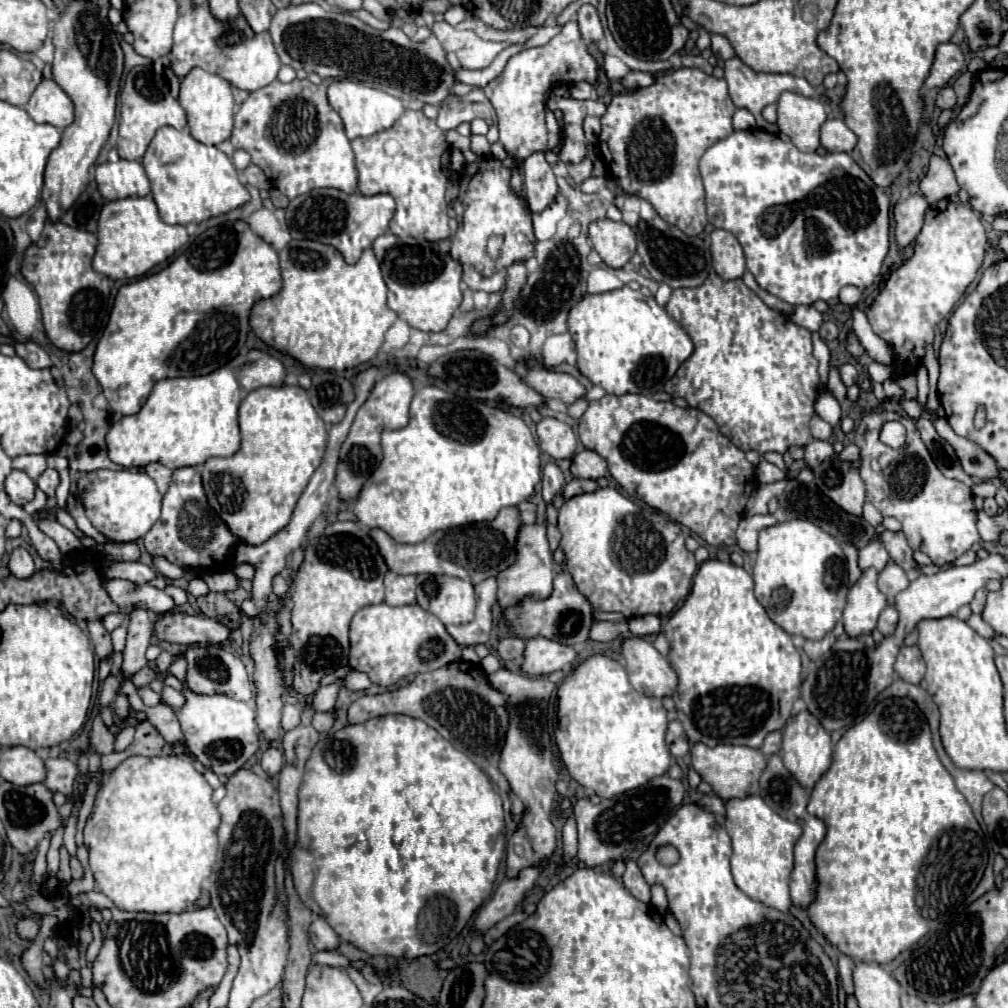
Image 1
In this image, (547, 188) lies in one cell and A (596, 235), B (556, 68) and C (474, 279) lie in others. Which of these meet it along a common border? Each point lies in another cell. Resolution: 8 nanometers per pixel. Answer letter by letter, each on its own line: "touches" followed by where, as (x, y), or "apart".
A: apart
B: touches (522, 171)
C: touches (528, 208)

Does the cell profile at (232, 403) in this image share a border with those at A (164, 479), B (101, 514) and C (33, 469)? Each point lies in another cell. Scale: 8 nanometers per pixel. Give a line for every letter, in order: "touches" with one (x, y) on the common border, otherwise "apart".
A: touches (159, 463)
B: touches (132, 467)
C: apart

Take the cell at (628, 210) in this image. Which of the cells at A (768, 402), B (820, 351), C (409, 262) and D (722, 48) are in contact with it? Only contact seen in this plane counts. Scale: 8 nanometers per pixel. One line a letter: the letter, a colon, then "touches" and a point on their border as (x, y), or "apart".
A: touches (695, 286)
B: apart
C: apart
D: apart

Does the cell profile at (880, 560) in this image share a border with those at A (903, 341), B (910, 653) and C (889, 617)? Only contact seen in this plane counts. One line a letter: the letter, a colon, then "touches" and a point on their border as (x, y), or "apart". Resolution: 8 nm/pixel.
A: apart
B: apart
C: apart

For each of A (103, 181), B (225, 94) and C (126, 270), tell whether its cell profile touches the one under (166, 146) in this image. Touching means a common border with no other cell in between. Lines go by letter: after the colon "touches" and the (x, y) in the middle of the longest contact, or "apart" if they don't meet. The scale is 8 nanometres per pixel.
A: touches (148, 180)
B: touches (197, 139)
C: touches (185, 223)

